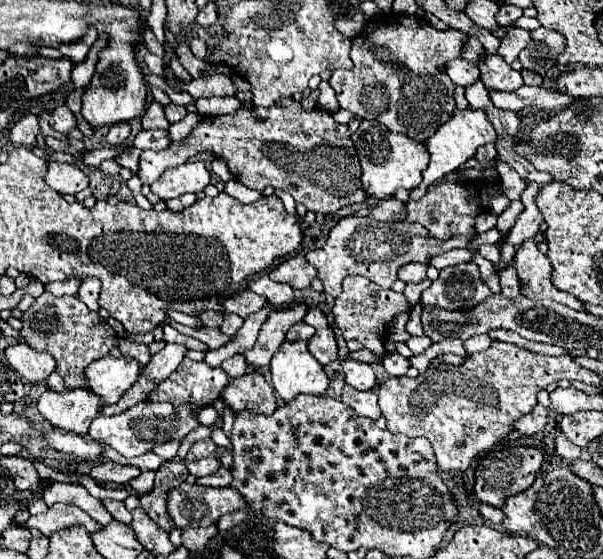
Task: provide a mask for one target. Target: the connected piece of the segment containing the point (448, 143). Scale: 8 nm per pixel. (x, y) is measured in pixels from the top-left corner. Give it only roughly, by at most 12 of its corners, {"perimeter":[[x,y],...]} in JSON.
{"perimeter":[[457,110],[427,142],[411,200],[497,140],[485,110]]}

